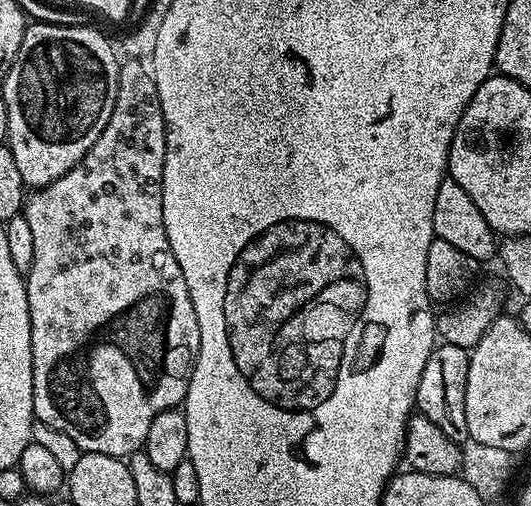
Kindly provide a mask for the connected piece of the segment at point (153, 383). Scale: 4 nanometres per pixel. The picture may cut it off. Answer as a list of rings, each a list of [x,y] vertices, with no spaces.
[[[124,58],[119,64],[119,84],[117,85],[117,93],[115,94],[113,113],[109,117],[105,129],[101,129],[101,137],[97,137],[97,141],[93,141],[89,153],[85,153],[83,160],[81,160],[81,162],[79,162],[79,164],[73,169],[69,169],[69,173],[57,177],[57,181],[53,181],[48,187],[40,187],[32,190],[30,194],[26,196],[23,210],[21,212],[25,217],[25,221],[29,221],[29,230],[33,233],[33,265],[25,273],[25,282],[27,284],[27,300],[29,301],[29,321],[31,322],[33,409],[35,410],[35,417],[40,423],[49,425],[53,429],[61,429],[61,433],[65,433],[73,441],[77,441],[77,445],[83,453],[105,453],[109,457],[117,457],[118,459],[126,460],[128,457],[142,452],[147,442],[147,438],[149,437],[149,425],[153,425],[153,421],[161,413],[178,408],[180,404],[182,404],[183,398],[187,395],[187,390],[189,389],[189,381],[191,380],[191,374],[195,368],[195,362],[199,356],[201,329],[197,325],[197,313],[193,309],[193,301],[189,297],[189,289],[185,285],[185,277],[181,273],[181,265],[177,261],[177,257],[173,257],[173,249],[169,245],[169,237],[165,233],[165,221],[163,220],[163,166],[165,165],[166,152],[167,142],[165,141],[165,121],[163,120],[161,105],[159,104],[159,98],[157,97],[155,79],[144,64],[142,67],[142,65],[135,59],[126,60]]]

